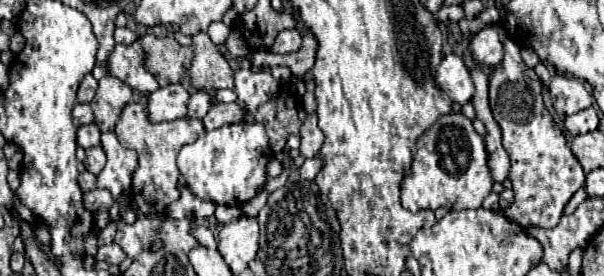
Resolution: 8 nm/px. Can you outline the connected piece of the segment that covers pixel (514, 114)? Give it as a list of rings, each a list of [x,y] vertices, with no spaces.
[[[507,40],[503,44],[503,48],[505,48],[505,58],[503,58],[501,64],[495,66],[495,72],[491,74],[491,80],[489,80],[491,112],[493,112],[493,118],[497,120],[497,124],[503,130],[503,146],[505,146],[507,154],[511,156],[509,180],[513,184],[515,200],[507,210],[503,210],[503,214],[511,222],[517,222],[521,228],[529,228],[529,226],[553,228],[553,226],[559,224],[563,208],[567,206],[571,196],[585,184],[585,172],[583,172],[581,164],[577,162],[577,158],[573,156],[573,152],[569,150],[563,128],[553,120],[549,110],[545,108],[543,98],[541,98],[541,84],[531,80],[529,76],[525,76],[527,66],[521,60],[519,46],[513,40]]]

